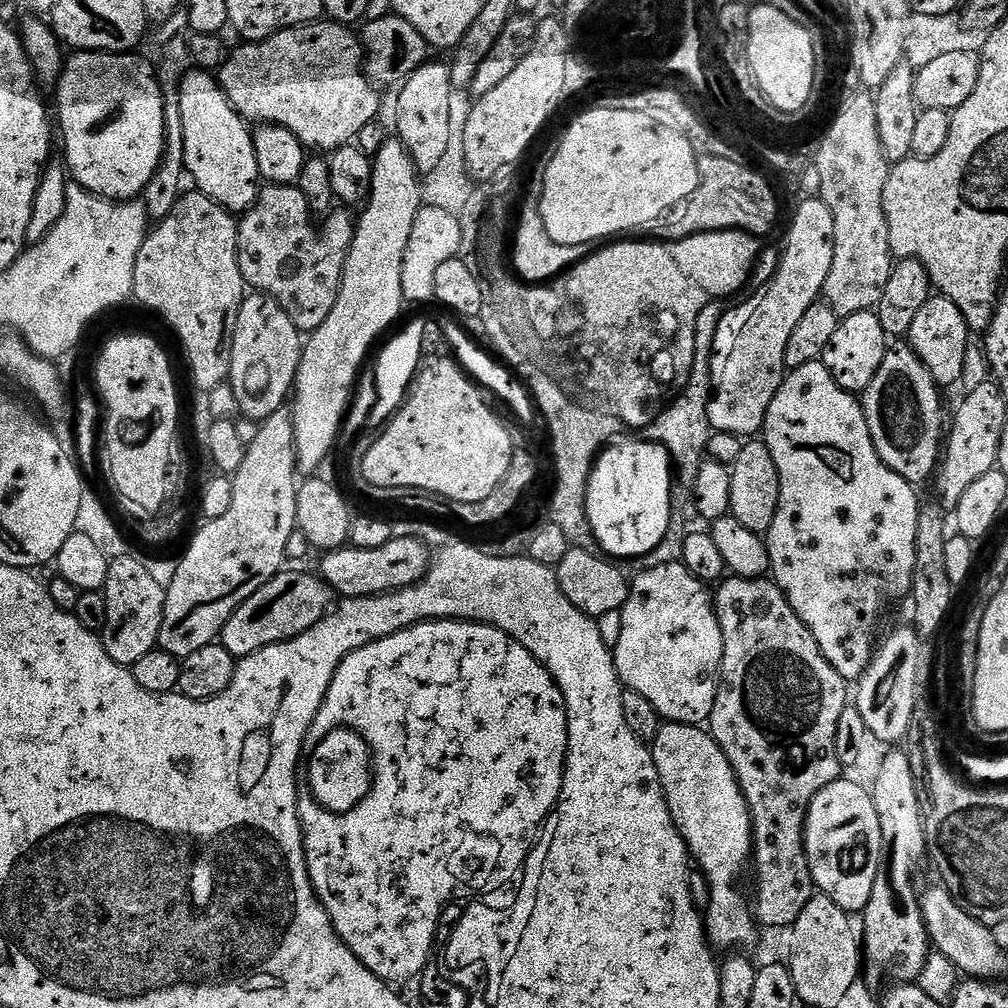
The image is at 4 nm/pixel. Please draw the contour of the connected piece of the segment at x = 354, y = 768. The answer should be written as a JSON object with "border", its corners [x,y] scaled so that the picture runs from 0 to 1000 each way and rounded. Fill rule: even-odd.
{"border":[[[422,615],[420,619],[408,619],[406,623],[348,647],[331,669],[324,697],[346,698],[353,702],[349,718],[353,722],[361,721],[333,722],[322,728],[321,735],[311,744],[310,755],[306,758],[306,778],[313,790],[311,794],[302,790],[295,793],[310,883],[325,904],[333,928],[373,969],[386,978],[397,978],[399,968],[411,964],[415,966],[415,962],[419,962],[417,956],[425,952],[425,937],[429,937],[429,929],[437,925],[437,897],[440,897],[440,881],[484,881],[484,889],[492,889],[492,893],[496,893],[496,901],[500,901],[496,909],[488,909],[488,937],[492,937],[492,944],[484,940],[484,948],[488,948],[488,964],[484,964],[484,956],[476,956],[476,948],[456,944],[456,968],[464,968],[464,976],[468,976],[468,968],[476,968],[476,972],[488,972],[488,968],[498,970],[497,965],[504,964],[504,960],[500,960],[500,956],[504,956],[500,948],[504,948],[504,940],[516,940],[520,925],[524,925],[528,918],[528,909],[524,909],[524,905],[528,905],[528,897],[532,897],[532,889],[524,889],[524,893],[520,893],[520,873],[524,873],[524,865],[516,861],[516,853],[520,853],[520,845],[524,845],[524,837],[528,837],[528,821],[540,819],[549,809],[560,775],[560,755],[563,749],[563,703],[560,700],[560,690],[551,673],[514,636],[501,627],[495,627],[487,619],[463,615]],[[323,794],[325,803],[317,800]]]}

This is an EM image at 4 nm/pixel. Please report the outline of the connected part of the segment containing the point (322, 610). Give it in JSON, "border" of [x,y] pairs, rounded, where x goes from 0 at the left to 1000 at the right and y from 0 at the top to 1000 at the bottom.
{"border":[[[279,566],[260,585],[256,585],[224,617],[216,635],[226,648],[241,653],[260,646],[269,639],[290,635],[296,629],[312,622],[318,613],[324,611],[331,599],[331,588],[316,570],[306,567]]]}

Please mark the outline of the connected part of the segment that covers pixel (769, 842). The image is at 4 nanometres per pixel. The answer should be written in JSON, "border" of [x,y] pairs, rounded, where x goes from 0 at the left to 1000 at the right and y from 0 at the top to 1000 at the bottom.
{"border":[[[722,573],[710,585],[708,607],[718,630],[718,660],[714,662],[704,722],[734,773],[734,783],[746,807],[746,860],[756,881],[748,893],[746,889],[747,910],[755,920],[779,922],[785,920],[810,887],[798,845],[798,815],[806,793],[819,780],[834,773],[829,725],[831,712],[835,712],[835,704],[842,697],[843,687],[837,684],[838,672],[814,649],[810,634],[783,601],[776,584],[765,574]]]}

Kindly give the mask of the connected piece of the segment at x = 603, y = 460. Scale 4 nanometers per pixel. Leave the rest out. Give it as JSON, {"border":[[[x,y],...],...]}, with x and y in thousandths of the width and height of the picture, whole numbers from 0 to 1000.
{"border":[[[648,438],[602,443],[590,457],[582,482],[580,508],[584,527],[606,555],[637,554],[656,540],[668,519],[666,452]]]}

